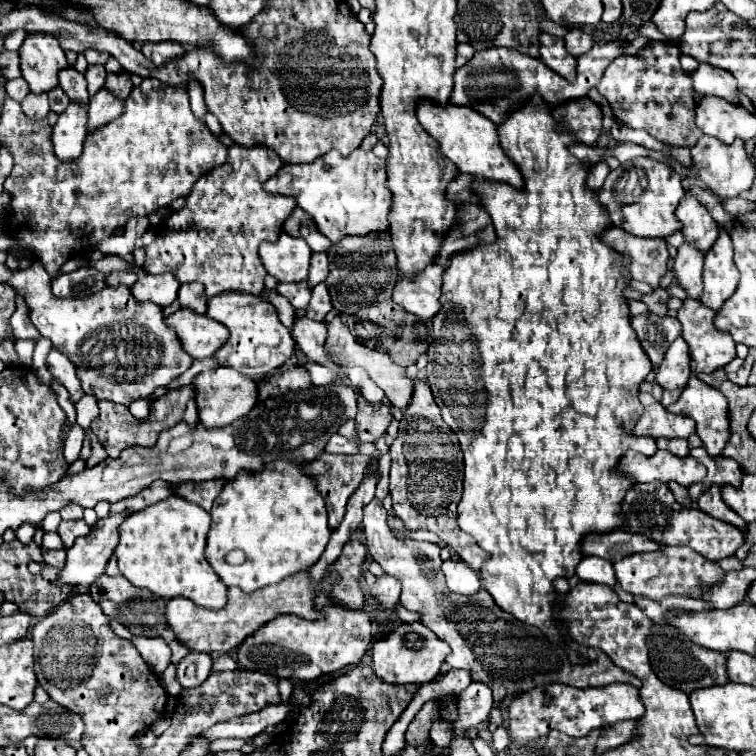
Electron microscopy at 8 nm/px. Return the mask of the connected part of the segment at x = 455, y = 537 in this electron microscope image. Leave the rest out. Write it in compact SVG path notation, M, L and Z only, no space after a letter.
M424 380L416 382L418 390L414 390L414 402L404 410L398 438L390 446L392 512L404 522L406 530L430 530L438 534L460 556L460 560L478 572L482 562L486 562L486 552L456 524L456 506L462 496L464 478L462 450L456 434L444 424L430 386Z

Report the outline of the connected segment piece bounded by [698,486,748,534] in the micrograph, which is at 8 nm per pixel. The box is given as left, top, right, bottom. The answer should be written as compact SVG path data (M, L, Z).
M712 486L710 490L706 490L706 494L702 494L700 502L698 502L698 508L718 520L724 520L724 522L730 522L732 526L736 526L742 534L748 532L748 522L744 522L742 518L738 518L738 514L734 514L724 502L722 502L722 496L720 496L720 488L718 486Z

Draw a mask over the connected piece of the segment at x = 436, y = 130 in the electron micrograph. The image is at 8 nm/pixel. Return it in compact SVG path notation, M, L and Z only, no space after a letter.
M420 102L418 104L418 122L424 126L424 130L438 140L440 152L450 158L460 172L494 180L494 182L506 182L514 188L522 188L522 174L518 166L504 154L500 140L498 140L498 126L484 118L482 114L470 110L468 106L438 106L434 102Z

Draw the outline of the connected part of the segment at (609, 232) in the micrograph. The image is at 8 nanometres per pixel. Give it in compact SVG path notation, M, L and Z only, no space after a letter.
M610 226L600 234L600 240L616 250L618 254L624 254L630 258L626 272L628 278L644 280L652 288L658 288L660 276L666 272L668 264L668 250L666 240L662 238L638 238L628 232L624 232L618 226Z

